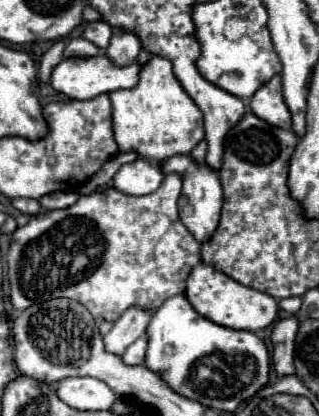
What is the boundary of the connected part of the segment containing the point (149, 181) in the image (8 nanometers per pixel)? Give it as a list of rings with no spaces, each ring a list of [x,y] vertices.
[[[137,158],[131,164],[123,164],[119,172],[113,176],[113,186],[129,196],[151,194],[159,188],[163,180],[163,172],[157,164],[147,162],[145,158]]]

